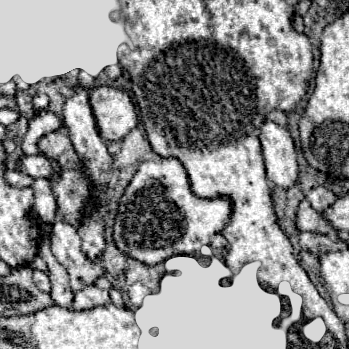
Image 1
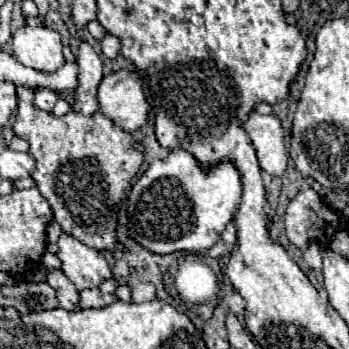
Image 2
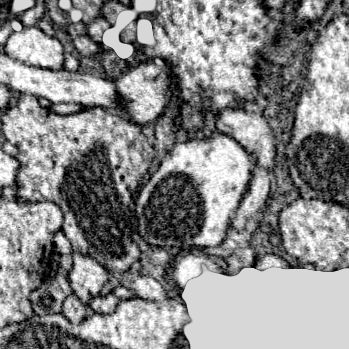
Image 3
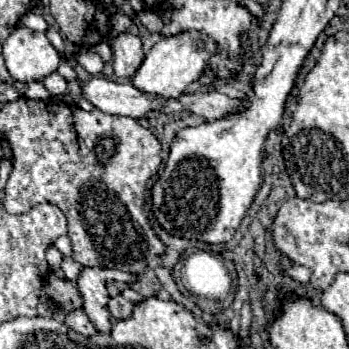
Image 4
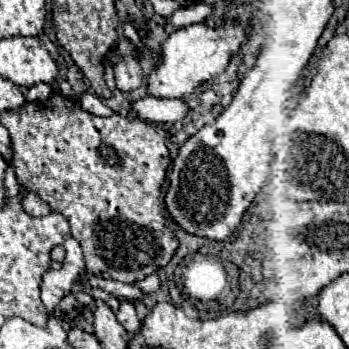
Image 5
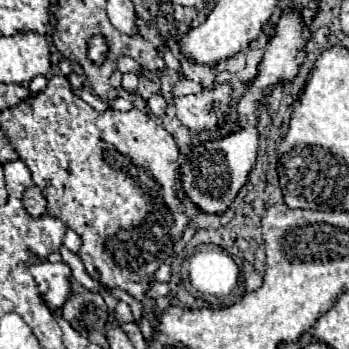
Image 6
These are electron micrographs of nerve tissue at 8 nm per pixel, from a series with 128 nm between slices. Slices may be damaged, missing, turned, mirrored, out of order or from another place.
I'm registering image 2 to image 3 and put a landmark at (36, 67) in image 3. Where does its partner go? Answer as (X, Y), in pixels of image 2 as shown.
(37, 67)

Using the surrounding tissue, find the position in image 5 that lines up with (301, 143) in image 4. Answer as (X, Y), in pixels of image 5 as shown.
(299, 138)

